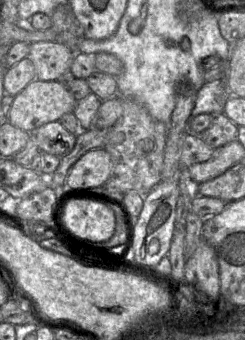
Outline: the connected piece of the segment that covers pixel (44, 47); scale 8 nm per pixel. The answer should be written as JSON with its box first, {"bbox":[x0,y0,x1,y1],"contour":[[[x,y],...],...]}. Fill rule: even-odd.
{"bbox":[28,41,75,81],"contour":[[[39,41],[30,44],[28,58],[35,66],[36,79],[55,81],[70,70],[75,54],[62,43]]]}

